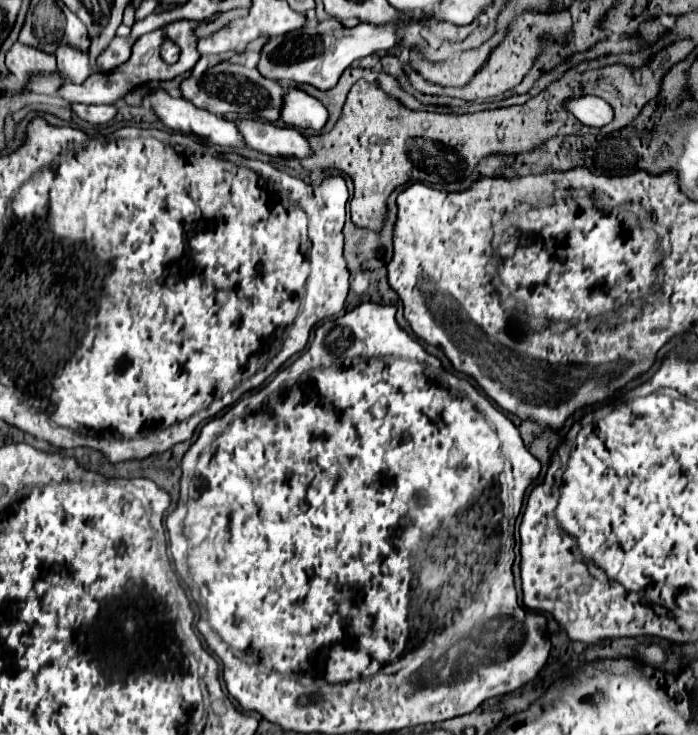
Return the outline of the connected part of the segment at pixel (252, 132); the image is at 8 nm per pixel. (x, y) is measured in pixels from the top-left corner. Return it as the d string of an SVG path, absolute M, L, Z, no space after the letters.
M248 118L234 120L244 144L252 150L270 156L310 156L308 140L296 128L280 128L270 122L258 122Z

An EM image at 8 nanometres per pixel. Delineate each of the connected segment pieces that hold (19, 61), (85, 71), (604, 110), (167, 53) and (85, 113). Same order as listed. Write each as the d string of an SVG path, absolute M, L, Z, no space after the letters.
M14 42L6 52L6 66L22 84L26 84L34 72L56 72L56 60L52 54L20 42Z
M62 44L56 50L56 58L58 58L58 72L64 76L66 82L74 82L80 84L82 80L86 80L92 72L90 72L90 60L86 52L80 52L78 48L72 48L68 44Z
M598 96L572 98L572 102L566 104L566 110L570 110L582 124L588 126L604 126L614 116L612 108Z
M170 40L168 42L164 42L162 44L162 48L160 48L160 54L162 54L162 60L164 62L168 62L168 64L174 64L176 60L178 60L178 46L176 44L172 44Z
M72 104L70 110L80 116L82 120L90 122L90 124L104 124L108 120L114 118L116 108L110 104L102 104L102 106L86 106L86 104Z

